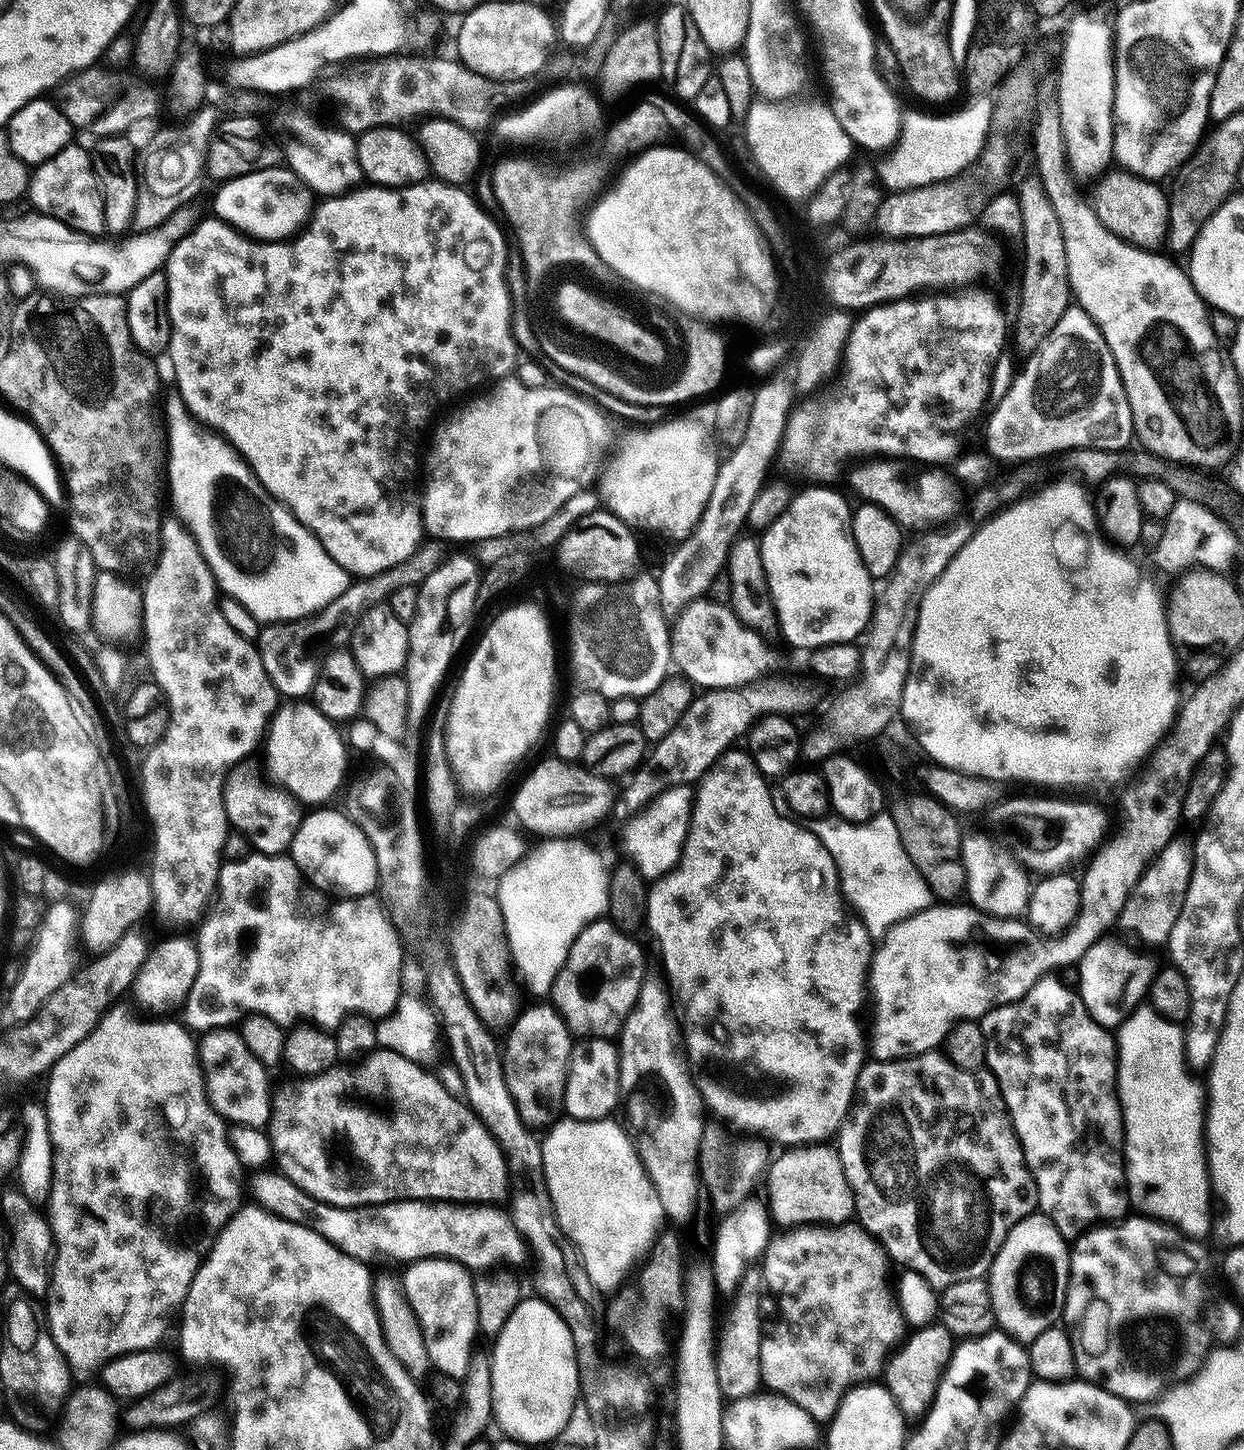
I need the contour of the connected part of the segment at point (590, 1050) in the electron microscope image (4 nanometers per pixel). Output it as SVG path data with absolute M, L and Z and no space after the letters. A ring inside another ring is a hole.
M605 1037L579 1039L572 1047L568 1064L567 1086L564 1091L563 1109L573 1120L607 1119L618 1105L619 1097L619 1049Z

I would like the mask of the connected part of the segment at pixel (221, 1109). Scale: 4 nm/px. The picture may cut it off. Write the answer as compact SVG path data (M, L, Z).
M216 1026L213 1032L208 1032L203 1037L202 1035L198 1040L198 1051L200 1054L200 1068L204 1071L204 1088L208 1092L208 1101L212 1104L212 1109L220 1116L224 1117L225 1121L231 1122L233 1125L245 1124L251 1128L264 1128L268 1123L268 1119L272 1117L272 1097L274 1095L274 1088L268 1085L268 1076L270 1076L269 1069L262 1066L262 1062L258 1062L258 1058L254 1058L254 1054L250 1054L246 1042L242 1042L239 1031L232 1026Z

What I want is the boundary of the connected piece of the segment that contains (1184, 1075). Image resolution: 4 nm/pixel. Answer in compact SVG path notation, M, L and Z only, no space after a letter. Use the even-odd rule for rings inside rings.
M1137 1010L1115 1029L1116 1037L1116 1091L1120 1093L1120 1109L1124 1115L1124 1173L1128 1179L1128 1203L1137 1213L1164 1221L1173 1228L1180 1229L1185 1236L1204 1238L1212 1228L1212 1204L1214 1193L1208 1175L1208 1153L1206 1151L1206 1088L1191 1072L1188 1053L1184 1051L1185 1029L1175 1020L1168 1020L1162 1014L1151 1010Z

